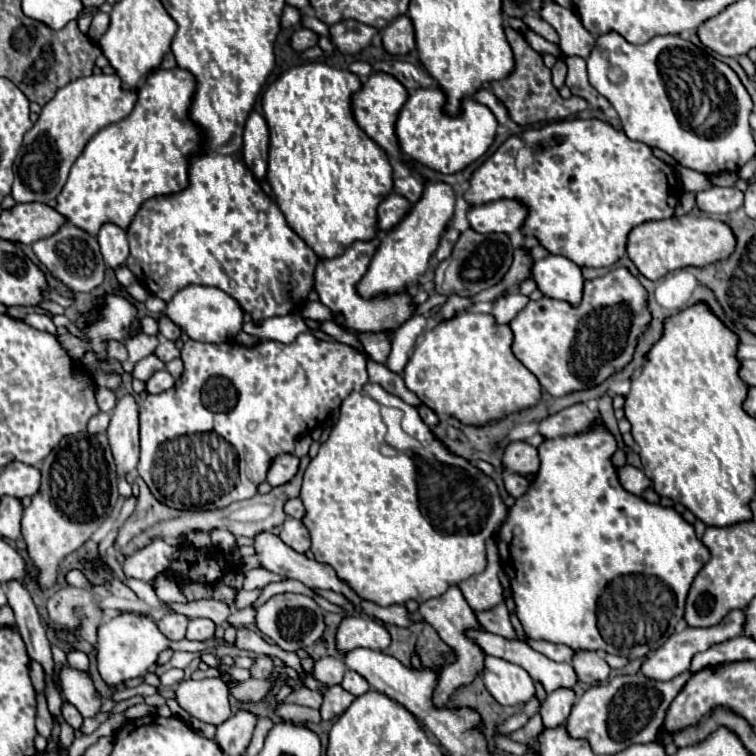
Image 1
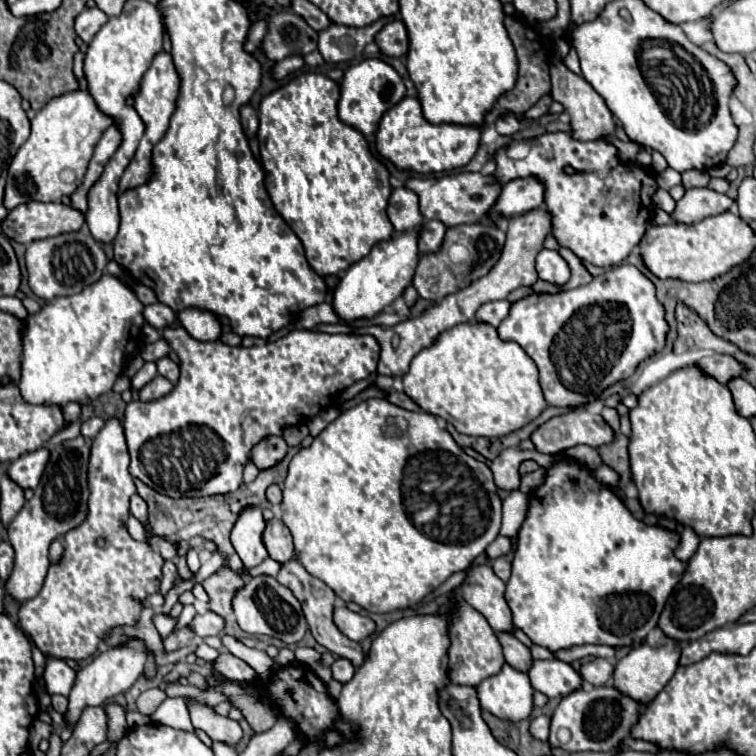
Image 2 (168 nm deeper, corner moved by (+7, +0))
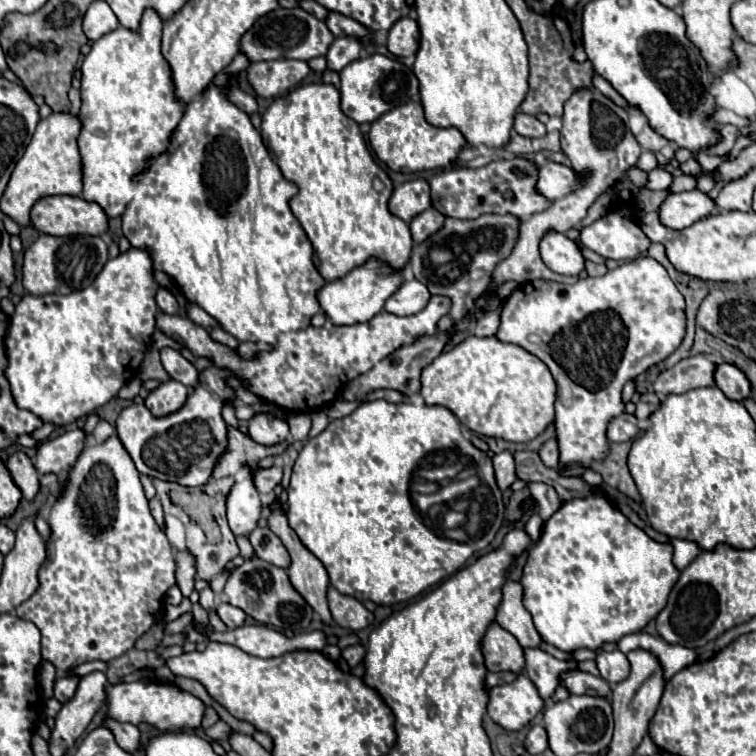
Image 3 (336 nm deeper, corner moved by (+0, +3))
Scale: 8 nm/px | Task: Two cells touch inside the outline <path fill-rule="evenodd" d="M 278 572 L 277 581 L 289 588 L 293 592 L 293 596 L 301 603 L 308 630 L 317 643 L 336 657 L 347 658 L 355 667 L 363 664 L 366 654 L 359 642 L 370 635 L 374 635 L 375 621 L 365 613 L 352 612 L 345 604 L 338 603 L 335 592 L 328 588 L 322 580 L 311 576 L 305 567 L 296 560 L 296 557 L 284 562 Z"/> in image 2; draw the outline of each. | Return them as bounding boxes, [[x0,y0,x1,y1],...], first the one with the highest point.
[[276,557,366,667],[333,603,376,643]]

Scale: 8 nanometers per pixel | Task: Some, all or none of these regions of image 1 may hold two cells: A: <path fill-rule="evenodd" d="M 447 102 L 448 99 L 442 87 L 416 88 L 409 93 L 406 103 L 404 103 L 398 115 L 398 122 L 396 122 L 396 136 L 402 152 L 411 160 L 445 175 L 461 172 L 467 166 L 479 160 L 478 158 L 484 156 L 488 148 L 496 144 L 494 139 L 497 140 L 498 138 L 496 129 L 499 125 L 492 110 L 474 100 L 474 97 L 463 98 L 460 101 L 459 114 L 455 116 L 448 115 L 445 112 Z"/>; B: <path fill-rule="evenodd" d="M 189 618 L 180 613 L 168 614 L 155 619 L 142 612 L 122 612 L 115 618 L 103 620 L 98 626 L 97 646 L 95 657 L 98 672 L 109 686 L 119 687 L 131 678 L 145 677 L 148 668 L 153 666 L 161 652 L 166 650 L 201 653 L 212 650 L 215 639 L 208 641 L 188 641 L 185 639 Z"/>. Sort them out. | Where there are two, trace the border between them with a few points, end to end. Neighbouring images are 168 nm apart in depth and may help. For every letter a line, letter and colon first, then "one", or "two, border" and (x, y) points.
A: one
B: two, border (157, 619), (157, 627), (167, 637), (172, 640), (184, 639)

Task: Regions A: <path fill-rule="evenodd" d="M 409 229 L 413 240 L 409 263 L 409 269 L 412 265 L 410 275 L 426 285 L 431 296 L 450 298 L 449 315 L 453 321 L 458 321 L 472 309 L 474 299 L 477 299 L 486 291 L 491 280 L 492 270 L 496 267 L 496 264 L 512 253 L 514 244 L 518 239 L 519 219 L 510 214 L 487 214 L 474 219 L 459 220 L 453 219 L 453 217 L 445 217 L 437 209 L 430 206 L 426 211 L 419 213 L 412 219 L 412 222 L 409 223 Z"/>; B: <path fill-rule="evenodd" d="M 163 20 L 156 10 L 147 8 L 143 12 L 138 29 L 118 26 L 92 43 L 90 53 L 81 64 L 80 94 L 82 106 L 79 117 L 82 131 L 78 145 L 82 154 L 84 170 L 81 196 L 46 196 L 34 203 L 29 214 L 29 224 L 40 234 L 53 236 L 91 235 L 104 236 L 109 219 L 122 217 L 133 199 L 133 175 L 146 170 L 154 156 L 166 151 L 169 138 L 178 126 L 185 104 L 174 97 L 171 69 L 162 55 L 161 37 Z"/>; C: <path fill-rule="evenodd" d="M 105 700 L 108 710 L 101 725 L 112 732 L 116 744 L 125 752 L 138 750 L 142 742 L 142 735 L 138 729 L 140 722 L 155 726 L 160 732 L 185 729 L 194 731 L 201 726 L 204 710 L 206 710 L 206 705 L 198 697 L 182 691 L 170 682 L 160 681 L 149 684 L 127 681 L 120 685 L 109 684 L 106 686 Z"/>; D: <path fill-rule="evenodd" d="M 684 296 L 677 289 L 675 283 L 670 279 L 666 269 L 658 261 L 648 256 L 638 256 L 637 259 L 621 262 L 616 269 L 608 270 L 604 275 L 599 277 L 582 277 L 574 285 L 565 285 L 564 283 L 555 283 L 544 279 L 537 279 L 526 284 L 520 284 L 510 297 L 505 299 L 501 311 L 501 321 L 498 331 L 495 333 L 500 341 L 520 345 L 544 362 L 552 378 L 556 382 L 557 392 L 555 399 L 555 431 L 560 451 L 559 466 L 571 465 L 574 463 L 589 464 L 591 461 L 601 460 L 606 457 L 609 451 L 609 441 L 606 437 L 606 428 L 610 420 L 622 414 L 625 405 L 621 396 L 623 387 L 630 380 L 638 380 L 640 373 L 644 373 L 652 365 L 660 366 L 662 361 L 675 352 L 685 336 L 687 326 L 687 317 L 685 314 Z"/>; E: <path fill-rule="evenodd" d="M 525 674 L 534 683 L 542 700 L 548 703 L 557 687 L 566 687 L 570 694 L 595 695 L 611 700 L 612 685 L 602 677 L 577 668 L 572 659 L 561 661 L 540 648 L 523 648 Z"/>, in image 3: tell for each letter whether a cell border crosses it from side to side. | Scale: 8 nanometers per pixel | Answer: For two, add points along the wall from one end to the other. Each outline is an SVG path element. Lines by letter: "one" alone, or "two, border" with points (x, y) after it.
A: two, border (445, 217), (442, 226), (436, 232), (430, 234), (422, 242), (413, 244)
B: two, border (81, 196), (88, 201), (95, 202), (108, 219)
C: two, border (107, 716), (121, 722), (132, 722), (137, 726)
D: one
E: two, border (576, 668), (566, 669), (558, 677), (559, 685)

